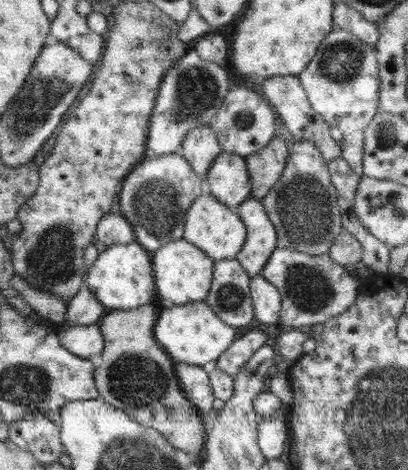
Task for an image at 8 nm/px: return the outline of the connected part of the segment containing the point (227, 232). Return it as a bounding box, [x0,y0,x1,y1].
[183,194,246,261]

